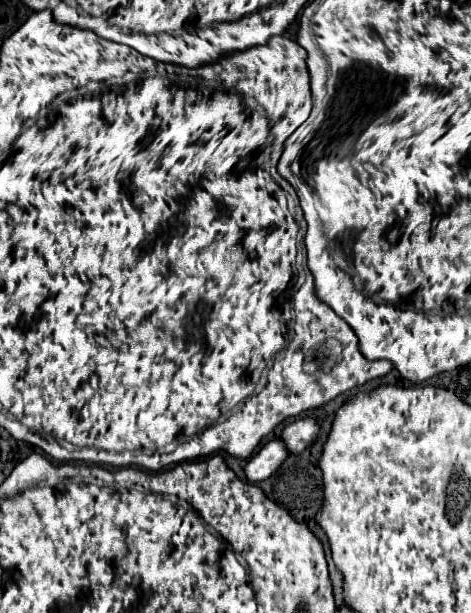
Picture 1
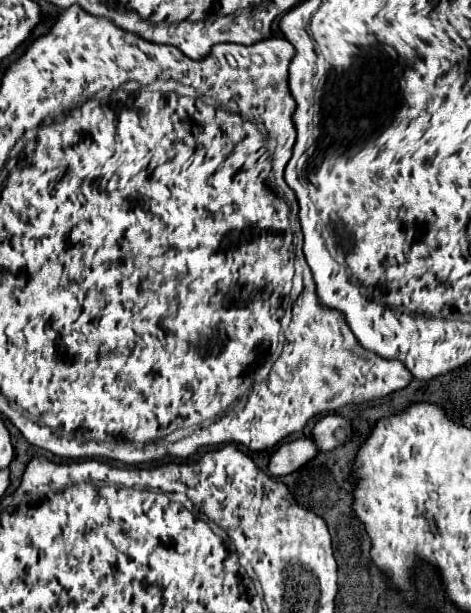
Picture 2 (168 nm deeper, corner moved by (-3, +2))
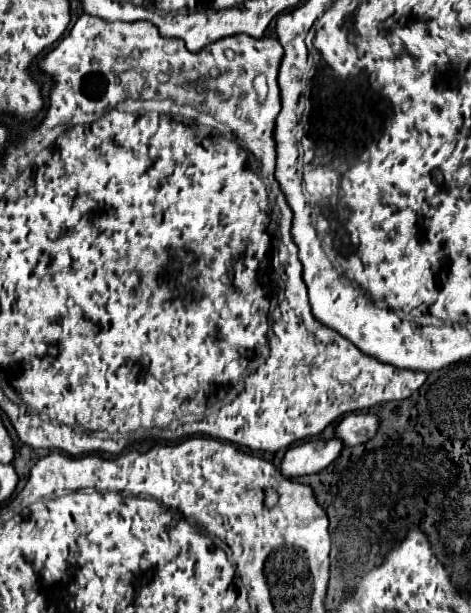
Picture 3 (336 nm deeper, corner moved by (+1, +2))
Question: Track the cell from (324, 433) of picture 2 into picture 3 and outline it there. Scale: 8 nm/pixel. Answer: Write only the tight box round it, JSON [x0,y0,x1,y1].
[337,414,381,446]

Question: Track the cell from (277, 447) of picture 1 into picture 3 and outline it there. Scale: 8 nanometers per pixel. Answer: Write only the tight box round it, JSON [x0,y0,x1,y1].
[281,438,343,478]

